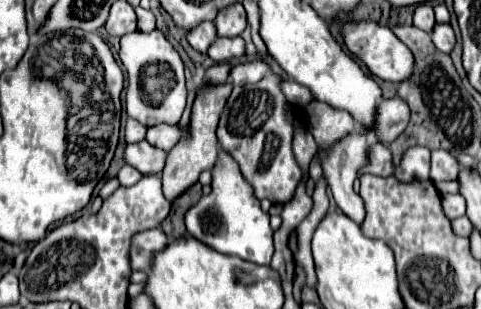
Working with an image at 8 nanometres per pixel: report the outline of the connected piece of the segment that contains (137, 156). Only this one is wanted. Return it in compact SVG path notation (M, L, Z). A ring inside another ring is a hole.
M147 141L125 145L125 165L135 167L141 175L153 175L165 167L165 151L153 149Z

